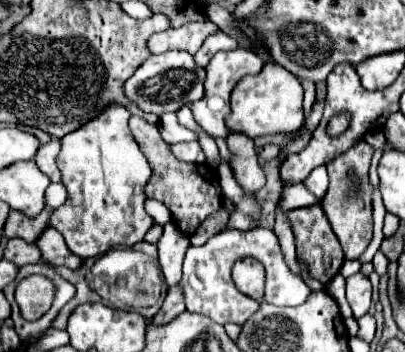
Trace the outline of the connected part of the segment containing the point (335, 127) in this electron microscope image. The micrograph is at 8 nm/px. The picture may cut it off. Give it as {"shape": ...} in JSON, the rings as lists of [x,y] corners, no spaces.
{"shape":[[[340,112],[338,116],[334,116],[330,122],[328,122],[328,136],[338,136],[342,134],[350,124],[350,114],[348,112]]]}

